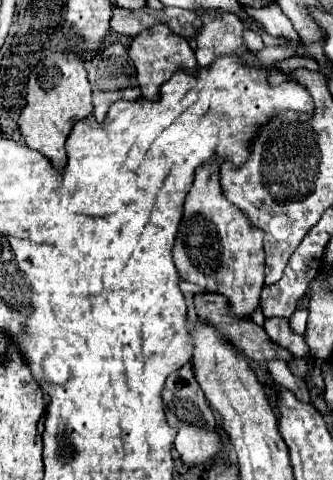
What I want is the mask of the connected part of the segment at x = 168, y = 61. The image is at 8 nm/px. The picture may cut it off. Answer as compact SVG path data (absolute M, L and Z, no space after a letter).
M166 25L148 27L140 35L136 35L132 39L128 55L134 61L134 67L136 67L136 73L138 73L138 85L142 89L142 97L146 97L146 99L158 99L158 87L164 81L168 81L170 75L178 67L186 67L188 71L196 69L194 51L190 49L188 41L184 37L180 37L180 35L174 35Z

